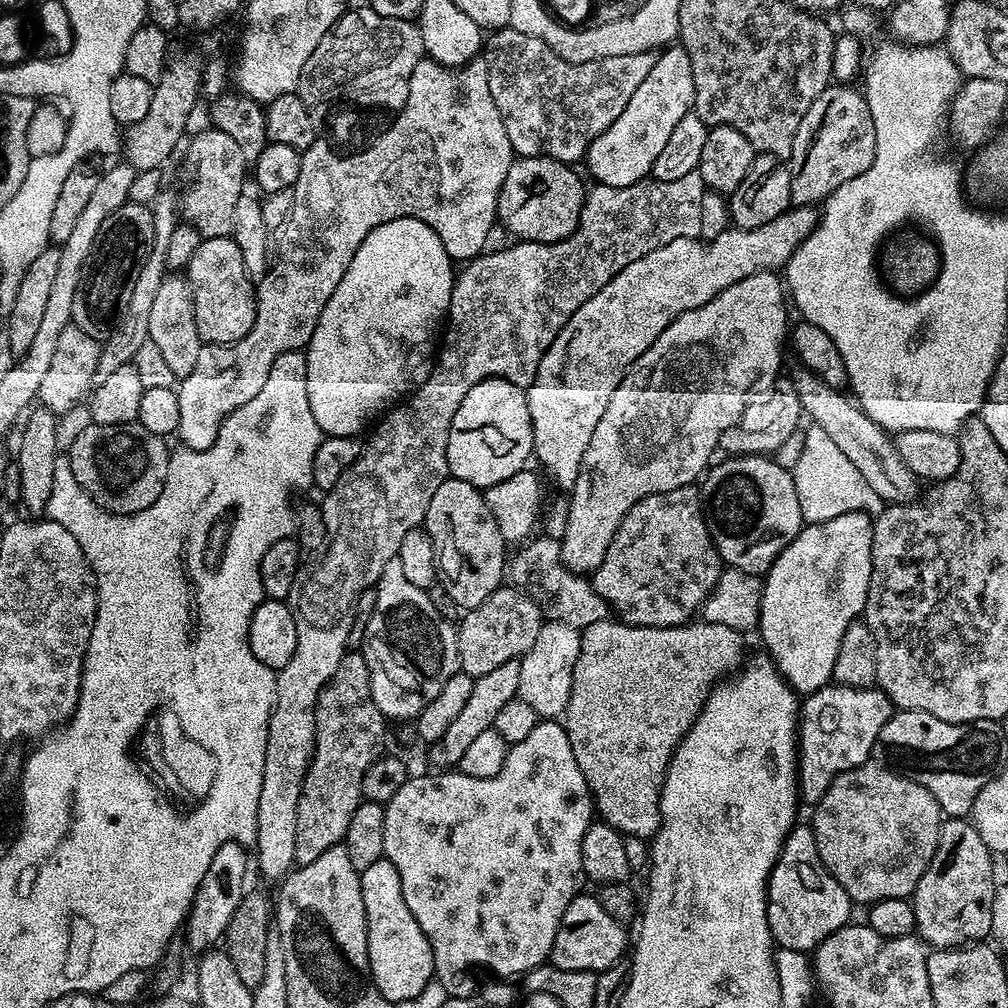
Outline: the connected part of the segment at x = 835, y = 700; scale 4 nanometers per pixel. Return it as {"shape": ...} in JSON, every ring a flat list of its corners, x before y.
{"shape":[[835,682,819,688,801,703,798,721,798,792,808,806,826,794,830,782,846,770,869,763,878,730,886,726,894,706,879,687,851,688]]}

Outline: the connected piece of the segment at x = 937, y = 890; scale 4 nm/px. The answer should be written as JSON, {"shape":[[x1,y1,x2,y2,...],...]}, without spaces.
{"shape":[[948,818,943,821,934,858,926,866,926,874,922,874,910,897,916,932,929,949,962,948,987,941,992,936,992,903,998,891,996,876,992,873,992,860,993,853,989,852,986,842,982,842,982,834,978,834,971,822,964,818]]}

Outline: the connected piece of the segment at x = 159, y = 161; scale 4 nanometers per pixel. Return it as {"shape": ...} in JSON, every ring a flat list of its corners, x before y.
{"shape":[[192,48,171,49,168,61,164,63,164,73,154,85,154,102,150,102,150,110,142,122,131,125,127,129,128,137,125,135,122,140,122,152,125,152,127,163,137,170,148,168,159,168,164,164,163,160,176,148,176,143,186,136,186,120,193,110,197,101,202,96,202,59]]}

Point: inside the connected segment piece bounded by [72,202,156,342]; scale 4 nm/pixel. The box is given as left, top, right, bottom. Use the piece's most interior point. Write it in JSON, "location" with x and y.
{"location":[124,241]}

